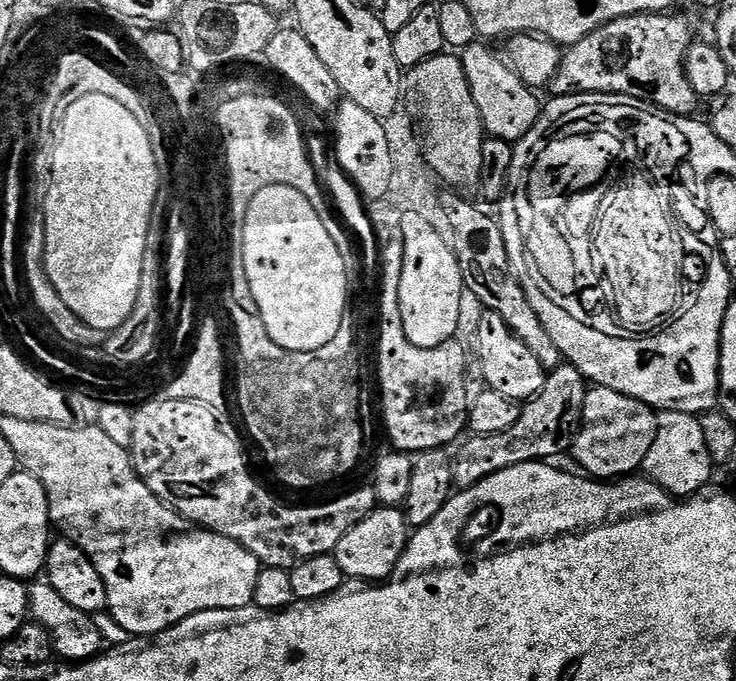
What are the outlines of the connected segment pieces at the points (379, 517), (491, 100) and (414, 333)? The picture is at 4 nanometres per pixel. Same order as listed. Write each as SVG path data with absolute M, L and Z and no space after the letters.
M380 506L375 512L358 522L335 550L338 566L342 566L345 577L352 582L384 582L392 575L398 562L404 557L410 539L408 517L399 507Z
M484 42L471 44L463 49L464 73L466 82L474 94L474 102L478 106L480 120L484 123L485 133L491 139L504 140L515 145L528 134L538 122L542 111L542 100L503 55L491 52Z
M416 212L406 213L400 220L400 232L398 228L403 256L397 300L401 303L402 330L414 347L440 348L458 330L464 279L451 243L440 232L425 215Z

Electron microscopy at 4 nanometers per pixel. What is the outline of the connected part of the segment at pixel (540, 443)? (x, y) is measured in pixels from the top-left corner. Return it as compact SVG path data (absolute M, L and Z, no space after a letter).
M561 362L557 368L551 369L545 375L542 390L521 407L518 422L514 422L514 426L510 426L510 430L489 436L469 435L469 440L457 450L456 456L454 452L454 459L451 461L453 485L460 490L472 488L478 482L482 482L510 466L518 466L531 460L548 462L553 459L551 456L560 456L563 452L564 455L571 453L572 444L580 432L580 424L584 421L584 403L589 387L589 381L585 380L582 373L572 364Z

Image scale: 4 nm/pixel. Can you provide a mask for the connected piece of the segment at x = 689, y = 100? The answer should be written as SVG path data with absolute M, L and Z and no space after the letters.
M671 11L667 12L637 12L634 16L627 16L626 18L618 18L614 22L610 22L606 26L599 28L594 34L590 34L586 38L582 38L577 44L571 45L563 53L562 63L558 71L556 71L556 77L552 79L550 85L551 95L553 97L574 95L576 93L608 93L610 95L626 95L632 96L635 99L646 100L651 104L660 107L664 111L673 112L676 115L682 115L686 117L691 117L692 112L696 108L696 103L698 103L698 97L694 86L690 84L690 78L686 70L684 69L684 59L688 54L688 47L694 42L694 35L692 36L692 24L684 16L672 16Z

